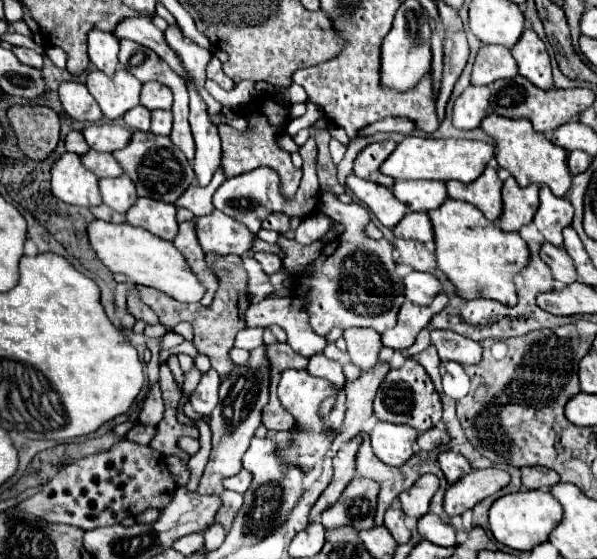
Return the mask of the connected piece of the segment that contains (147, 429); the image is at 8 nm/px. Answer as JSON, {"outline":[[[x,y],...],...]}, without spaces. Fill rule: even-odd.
{"outline":[[[138,425],[138,427],[134,427],[126,437],[128,437],[130,441],[134,441],[134,443],[148,445],[154,435],[156,435],[156,427],[152,427],[152,425]]]}

